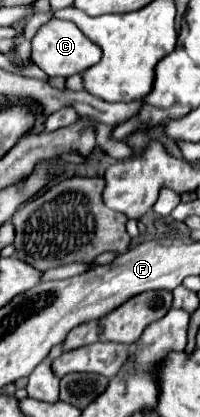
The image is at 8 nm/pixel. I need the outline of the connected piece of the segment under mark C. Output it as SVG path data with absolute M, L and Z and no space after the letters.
M49 20L47 24L43 24L37 30L37 34L33 36L31 44L33 44L31 62L35 62L47 76L63 76L63 78L67 78L67 76L73 76L77 72L83 72L83 70L91 68L101 58L99 46L95 46L95 42L91 42L69 20Z

